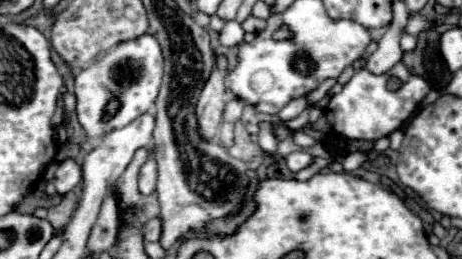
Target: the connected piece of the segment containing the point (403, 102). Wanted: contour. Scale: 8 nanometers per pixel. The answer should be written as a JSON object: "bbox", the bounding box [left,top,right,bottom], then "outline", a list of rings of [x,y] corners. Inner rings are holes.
{"bbox":[325,63,431,141],"outline":[[[397,63],[385,77],[351,77],[349,83],[343,85],[343,91],[331,97],[325,109],[325,117],[329,125],[347,139],[375,141],[401,129],[401,125],[415,113],[429,91],[431,89],[425,79],[411,77],[407,67],[403,63]],[[391,77],[397,77],[401,81],[401,87],[397,91],[391,91],[387,87]]]}

